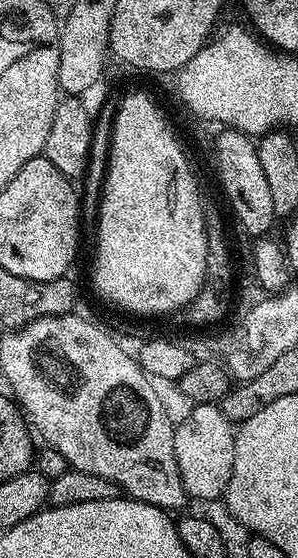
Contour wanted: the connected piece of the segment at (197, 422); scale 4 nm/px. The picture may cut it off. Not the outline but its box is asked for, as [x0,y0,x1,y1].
[174,403,235,502]

